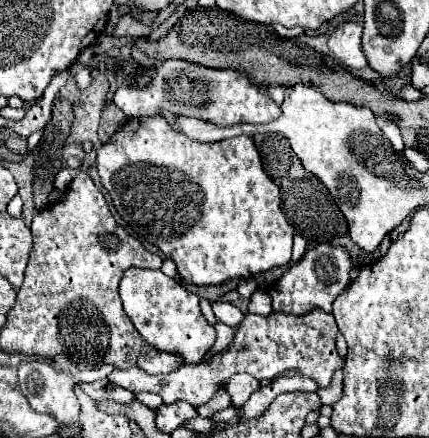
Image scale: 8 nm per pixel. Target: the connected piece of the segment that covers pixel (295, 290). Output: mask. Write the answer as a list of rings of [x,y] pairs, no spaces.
[[[319,244],[315,250],[309,250],[297,264],[293,264],[281,276],[281,280],[271,288],[273,310],[297,314],[297,316],[305,312],[313,312],[315,308],[323,312],[331,312],[335,298],[343,292],[349,280],[349,268],[351,268],[351,258],[345,252],[345,248]]]

